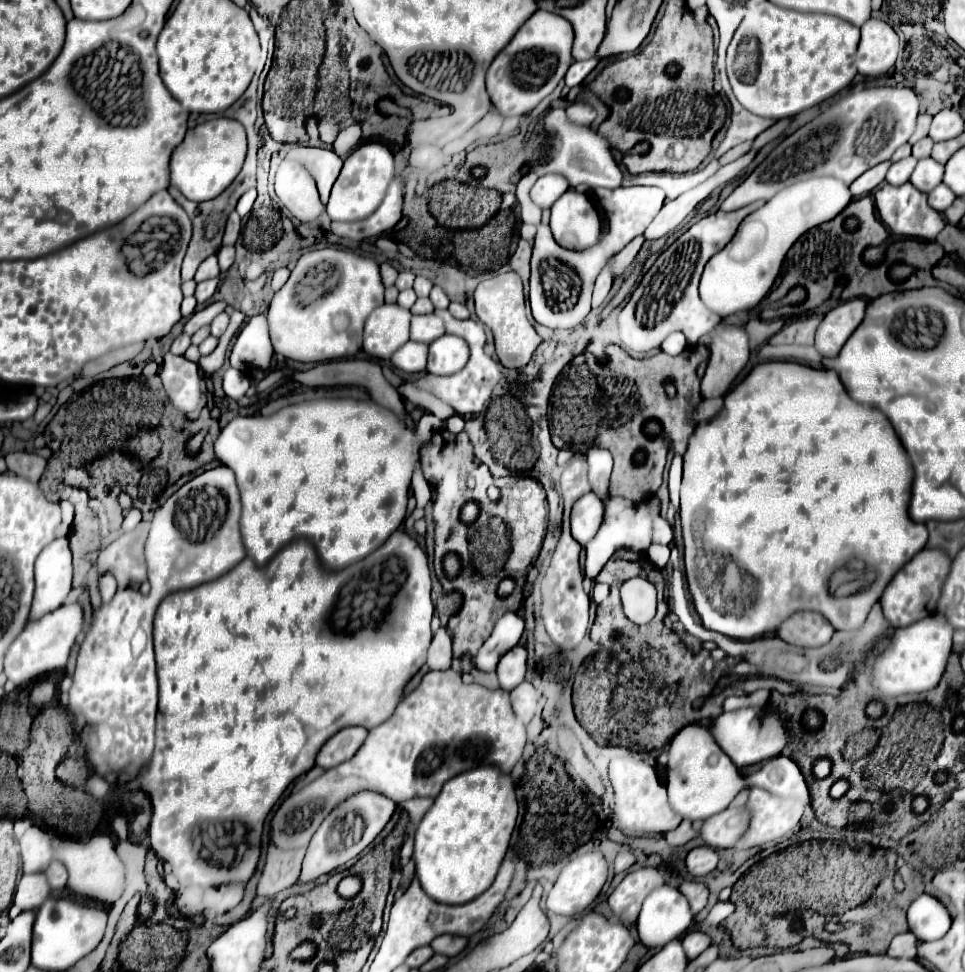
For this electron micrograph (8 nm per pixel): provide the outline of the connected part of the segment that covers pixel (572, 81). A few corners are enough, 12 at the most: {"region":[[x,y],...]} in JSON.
{"region":[[595,57],[575,61],[565,75],[567,87],[581,85],[597,67]]}

